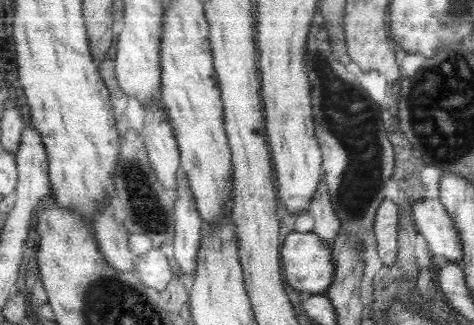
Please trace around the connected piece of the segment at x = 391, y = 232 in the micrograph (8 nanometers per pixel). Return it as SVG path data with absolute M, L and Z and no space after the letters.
M384 199L378 207L373 230L378 246L378 258L384 266L396 264L398 258L399 206L391 200Z

